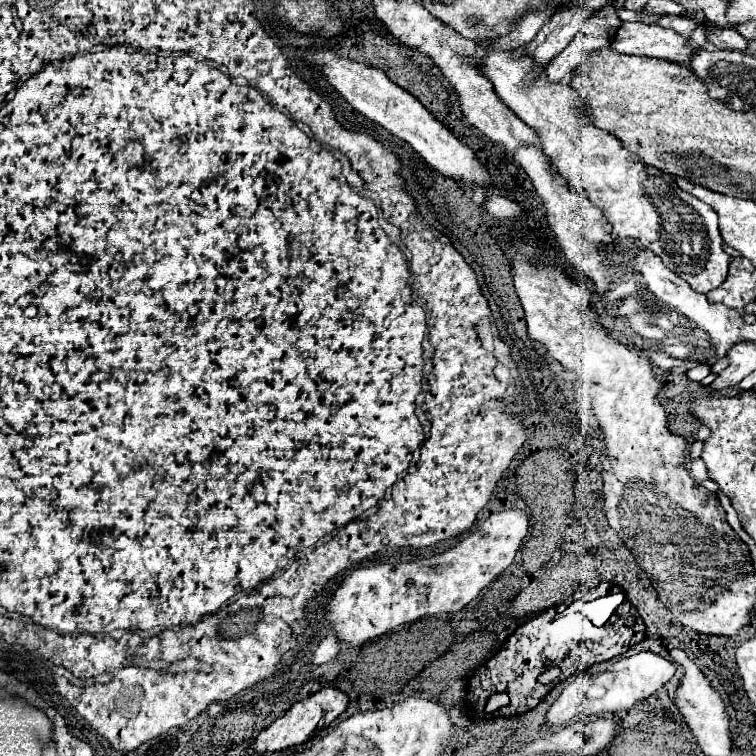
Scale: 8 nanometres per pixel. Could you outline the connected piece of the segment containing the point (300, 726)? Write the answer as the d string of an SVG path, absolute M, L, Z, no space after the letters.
M321 689L317 693L313 693L311 697L307 697L305 701L299 701L295 703L283 717L279 717L277 721L273 721L267 729L263 729L255 743L249 745L247 753L257 753L257 755L263 755L263 753L277 753L277 751L285 751L285 749L291 749L291 747L297 747L305 741L309 741L309 737L313 735L313 731L319 727L319 723L323 721L323 727L327 727L329 723L333 723L347 707L347 695L341 693L339 689Z

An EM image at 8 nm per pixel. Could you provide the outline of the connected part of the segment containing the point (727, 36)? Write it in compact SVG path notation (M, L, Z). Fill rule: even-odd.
M707 17L705 19L701 19L701 25L703 27L707 27L709 29L709 35L707 35L707 39L709 39L709 43L713 43L717 49L725 49L725 51L745 51L747 49L747 39L745 37L741 37L739 33L737 33L737 29L733 29L733 27L725 27L725 25L717 25L717 23L713 23L713 21L709 21Z

